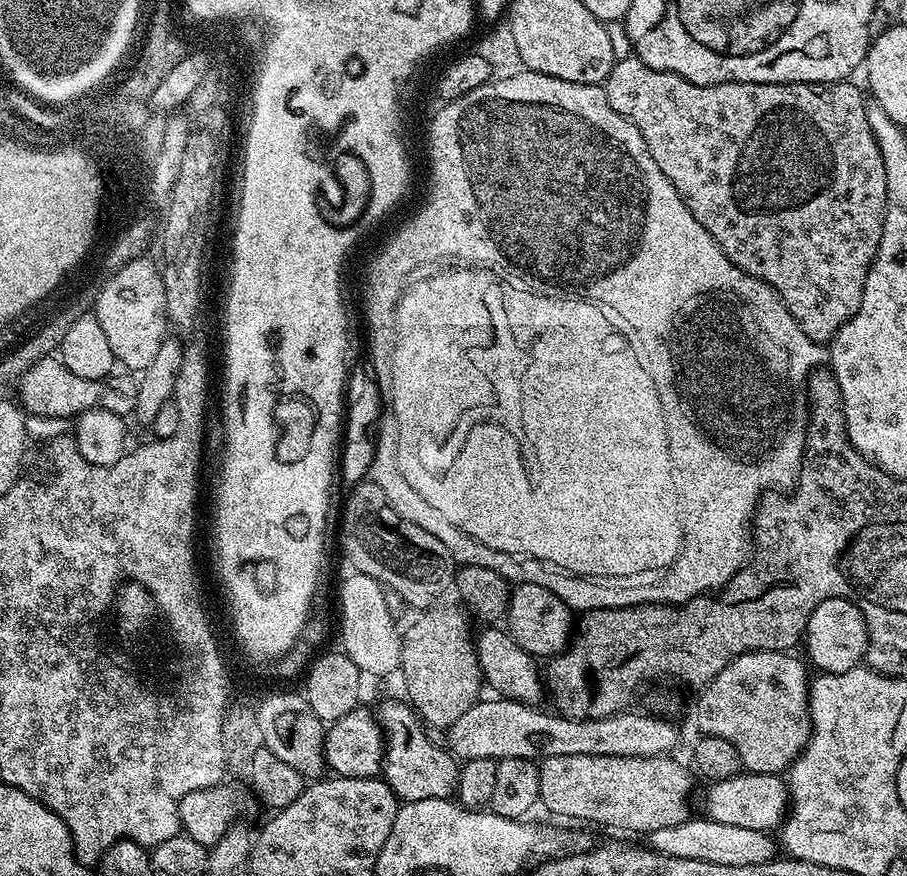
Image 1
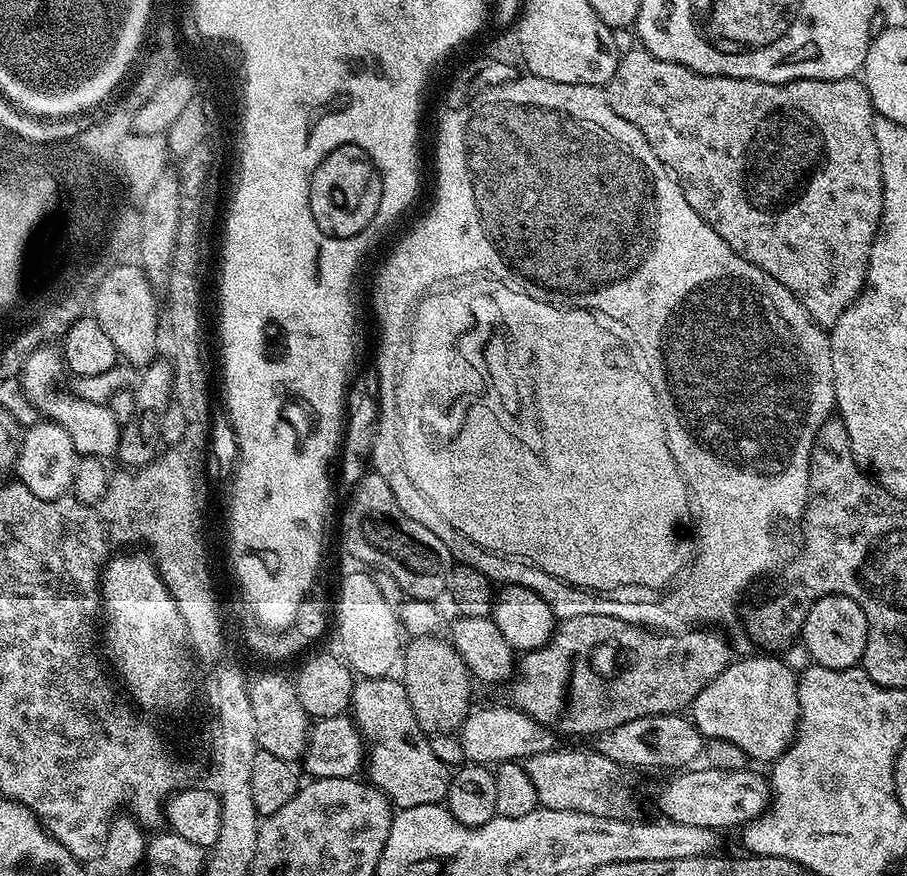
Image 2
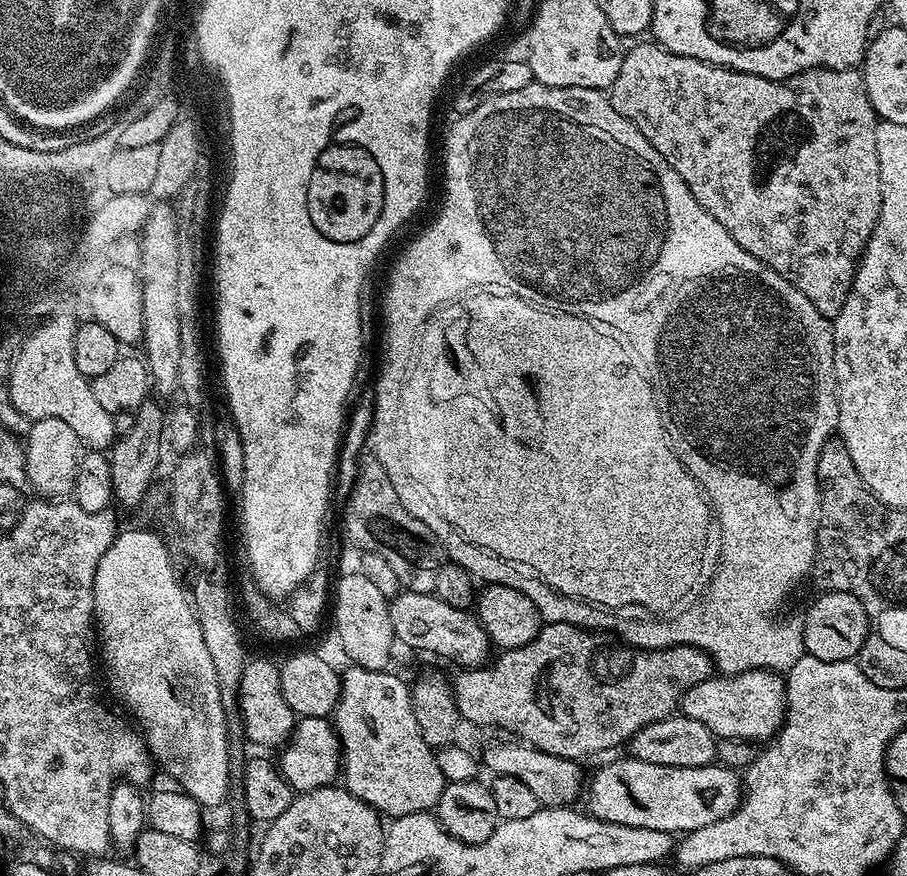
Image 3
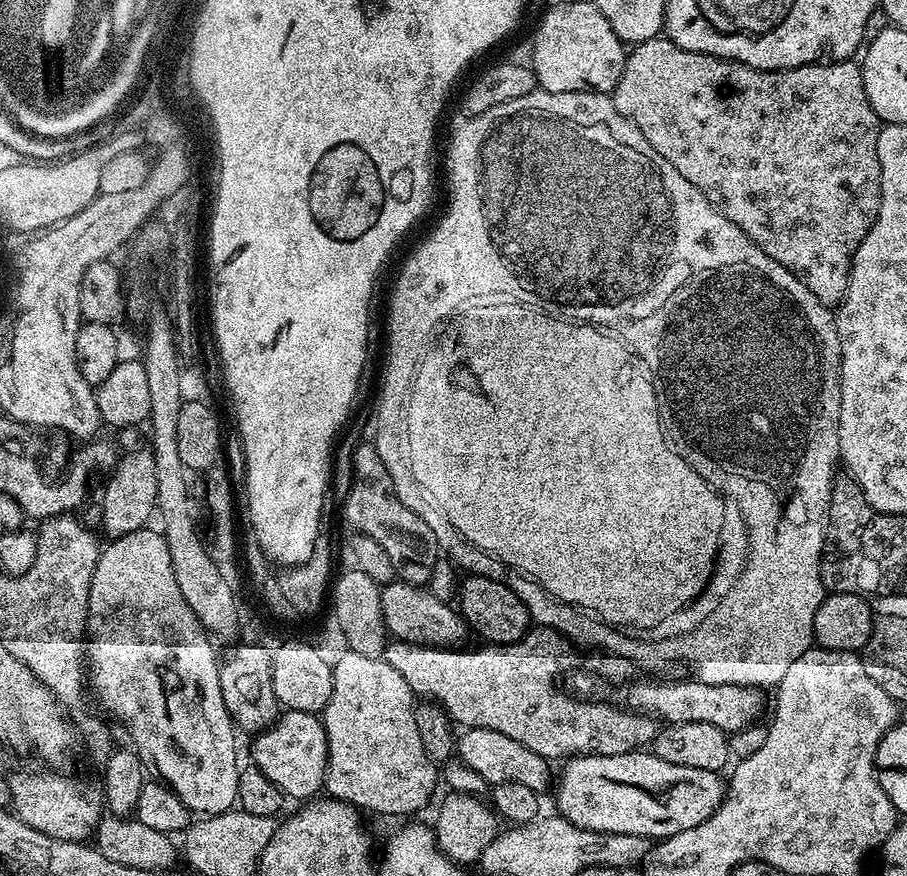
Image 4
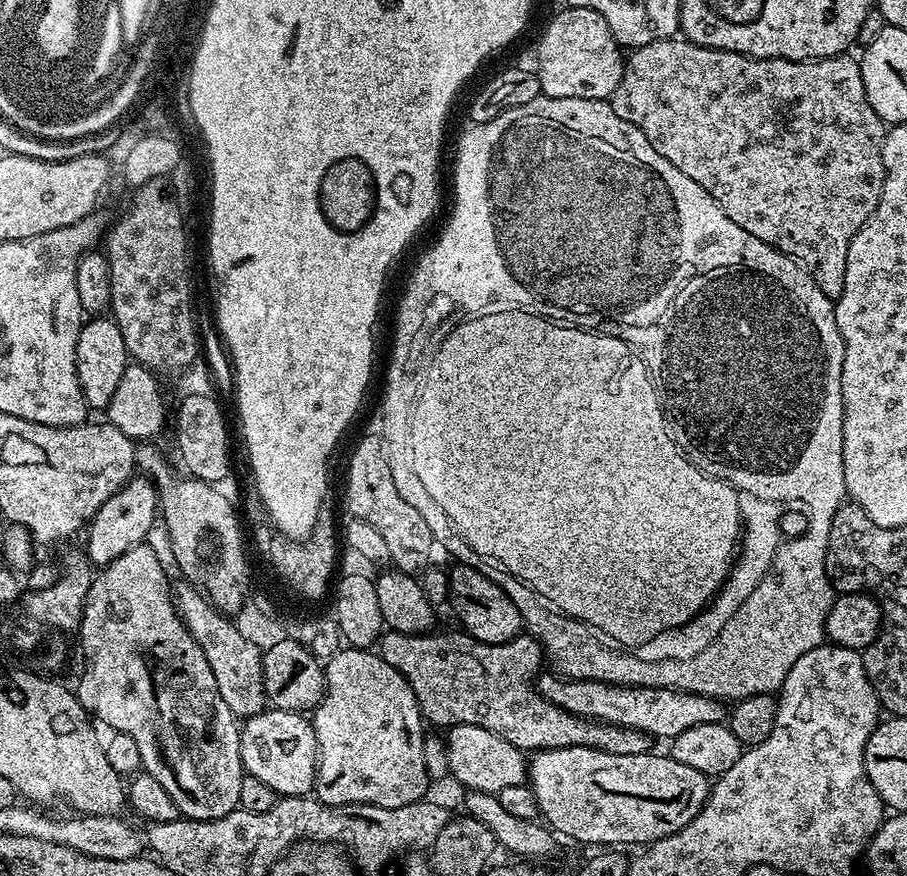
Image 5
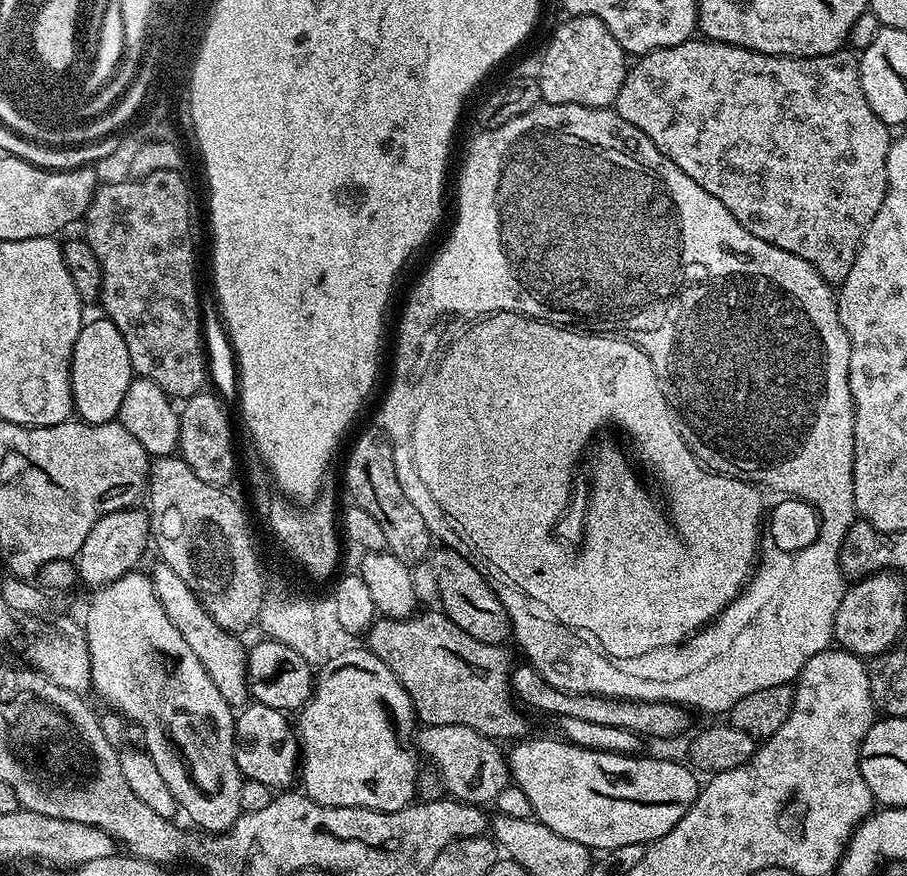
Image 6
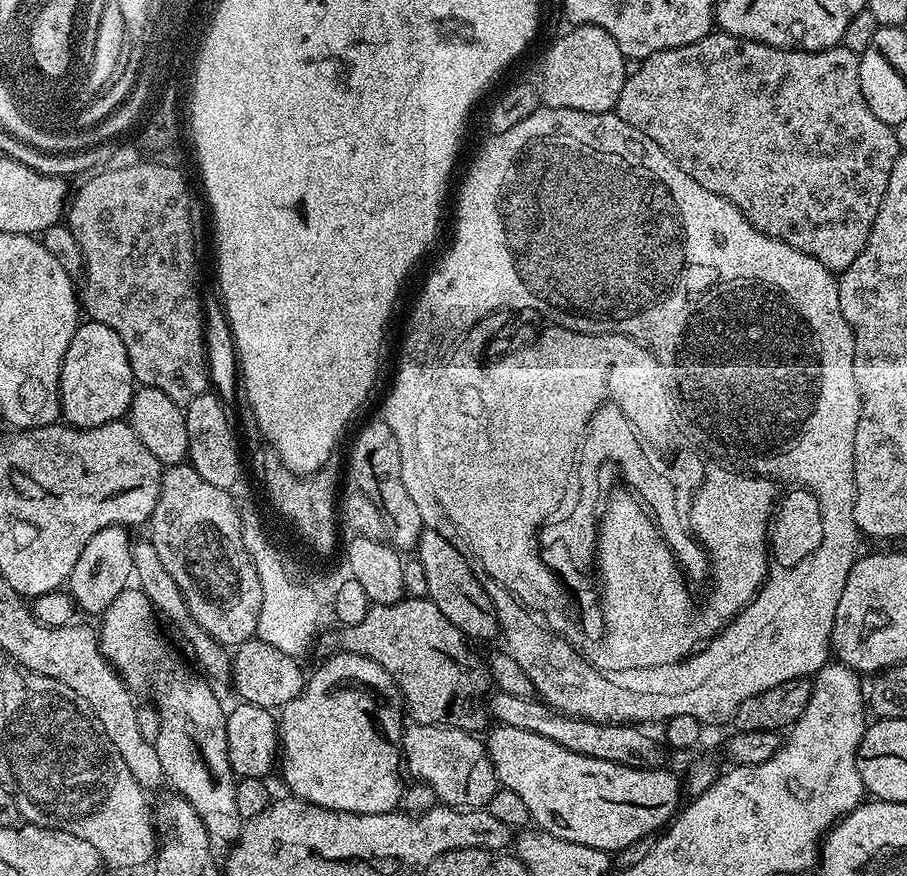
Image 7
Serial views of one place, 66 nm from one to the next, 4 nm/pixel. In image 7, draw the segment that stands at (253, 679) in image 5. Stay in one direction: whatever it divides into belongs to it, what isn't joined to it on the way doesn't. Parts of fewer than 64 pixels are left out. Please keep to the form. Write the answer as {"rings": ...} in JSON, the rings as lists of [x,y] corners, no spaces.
{"rings":[[[148,538],[137,539],[132,545],[132,575],[140,591],[144,592],[148,601],[151,602],[153,609],[159,615],[161,612],[172,623],[180,627],[181,634],[188,639],[189,646],[192,647],[201,666],[204,667],[203,675],[212,682],[227,681],[232,675],[232,656],[229,649],[211,637],[202,626],[196,624],[196,621],[192,619],[183,594],[179,592],[178,585],[170,576],[169,571],[162,566],[161,559],[158,558],[158,553]]]}

